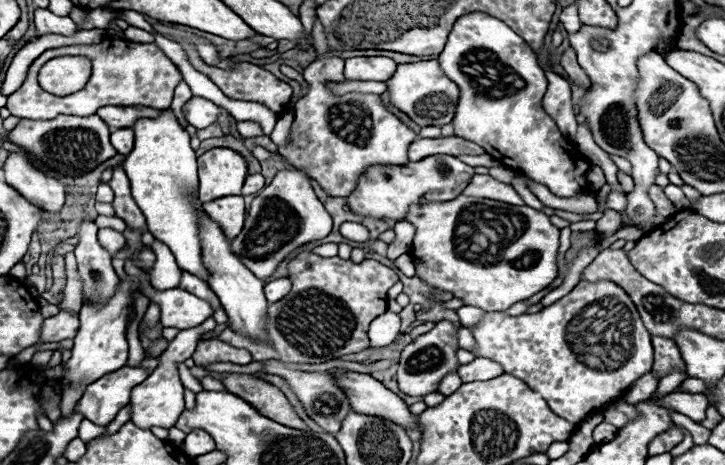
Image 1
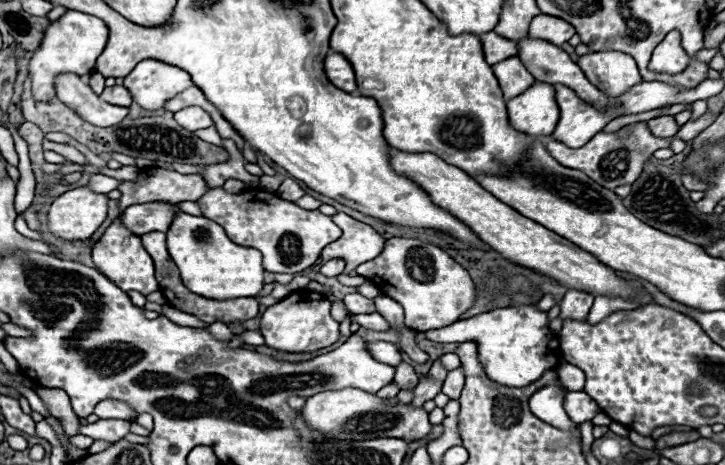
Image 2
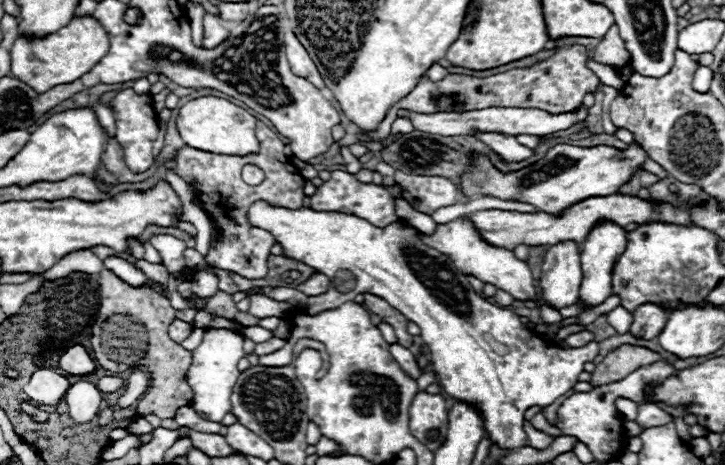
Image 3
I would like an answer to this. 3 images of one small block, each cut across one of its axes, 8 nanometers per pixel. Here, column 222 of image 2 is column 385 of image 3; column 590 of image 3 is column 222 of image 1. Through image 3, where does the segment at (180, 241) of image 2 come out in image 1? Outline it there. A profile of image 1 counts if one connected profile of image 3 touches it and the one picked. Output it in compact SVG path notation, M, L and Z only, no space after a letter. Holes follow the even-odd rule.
M200 340L194 352L196 366L208 366L214 362L234 362L234 364L250 364L252 356L244 348L234 348L220 340Z

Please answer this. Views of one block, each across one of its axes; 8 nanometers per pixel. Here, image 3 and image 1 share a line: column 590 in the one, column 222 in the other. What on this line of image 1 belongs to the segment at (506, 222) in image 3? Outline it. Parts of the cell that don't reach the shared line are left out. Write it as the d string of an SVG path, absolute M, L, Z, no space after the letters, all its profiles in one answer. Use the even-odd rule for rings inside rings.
M242 196L216 198L212 202L206 202L202 208L208 216L212 216L220 224L220 228L224 230L224 234L228 234L228 238L234 238L244 226L246 212Z

